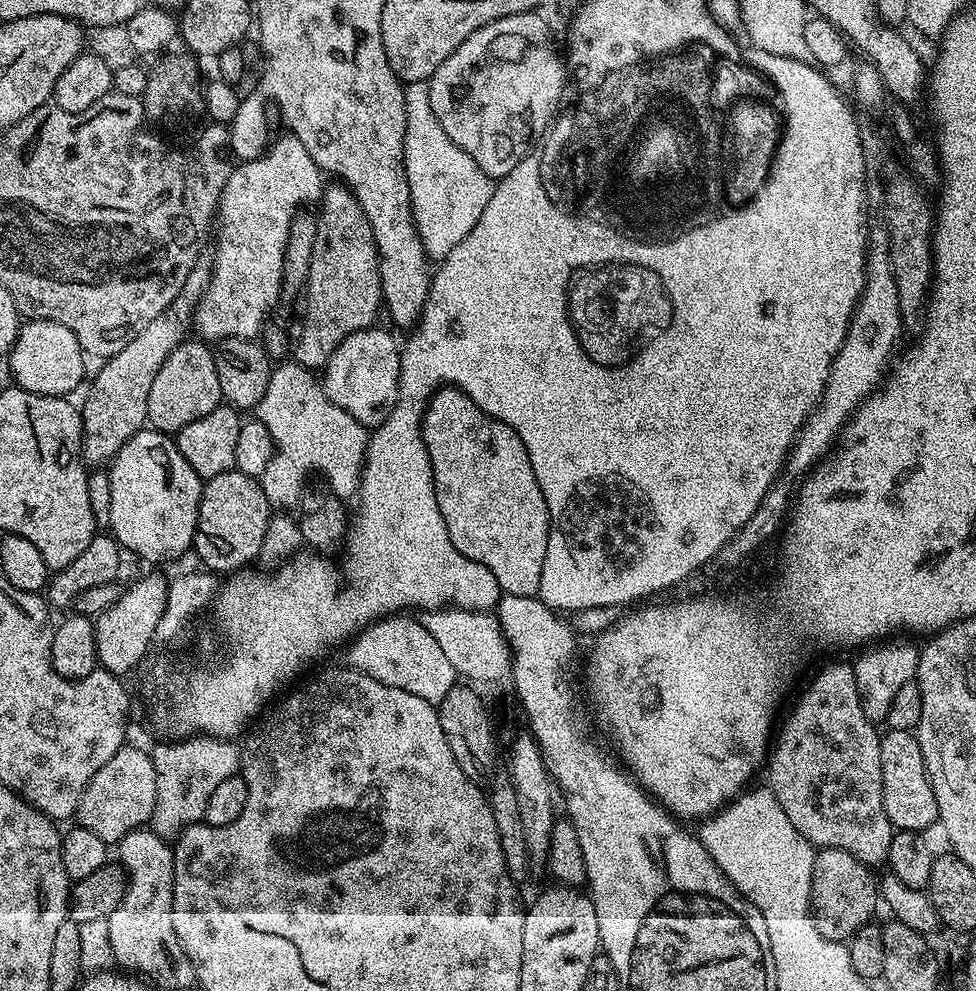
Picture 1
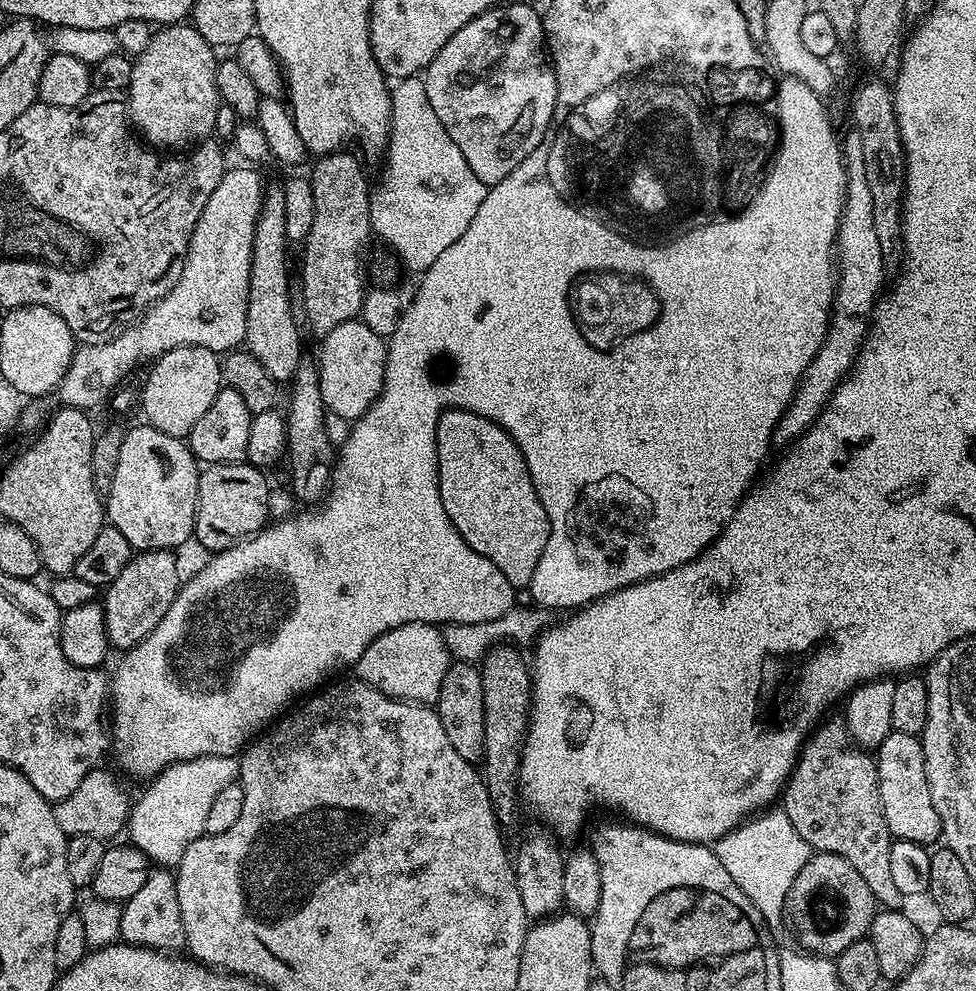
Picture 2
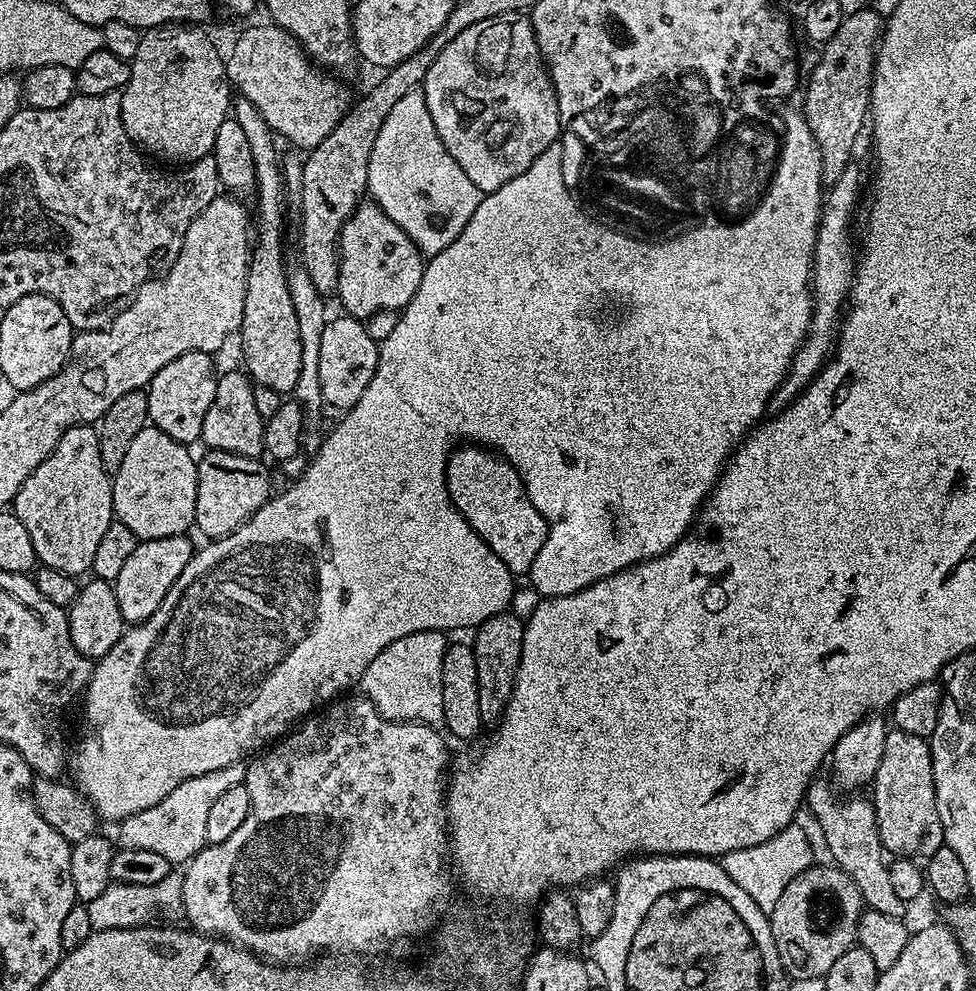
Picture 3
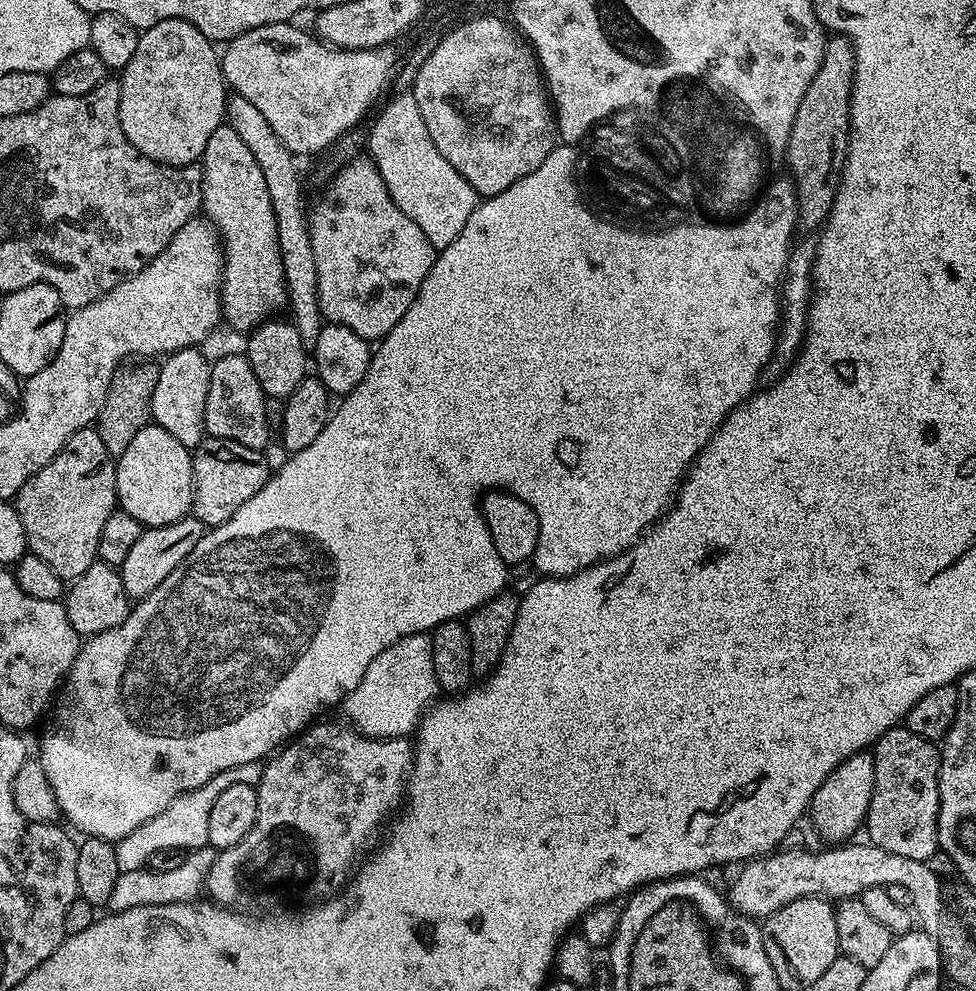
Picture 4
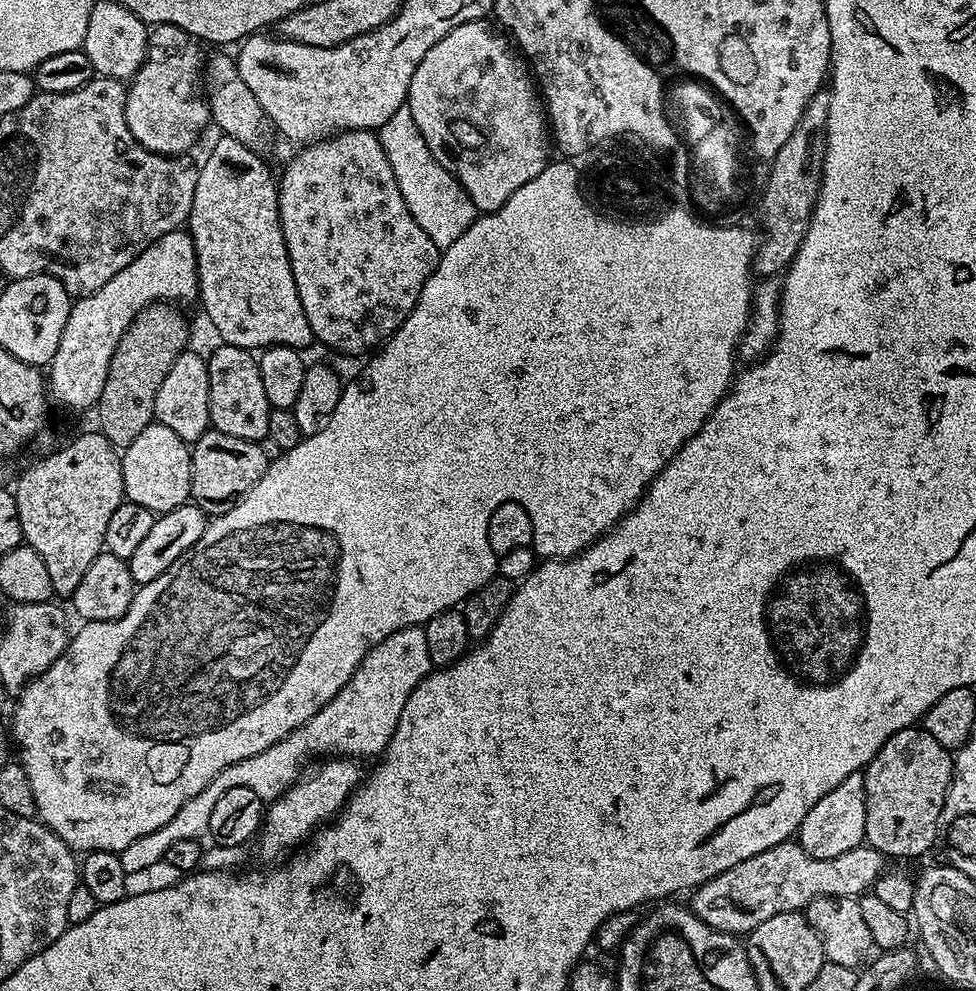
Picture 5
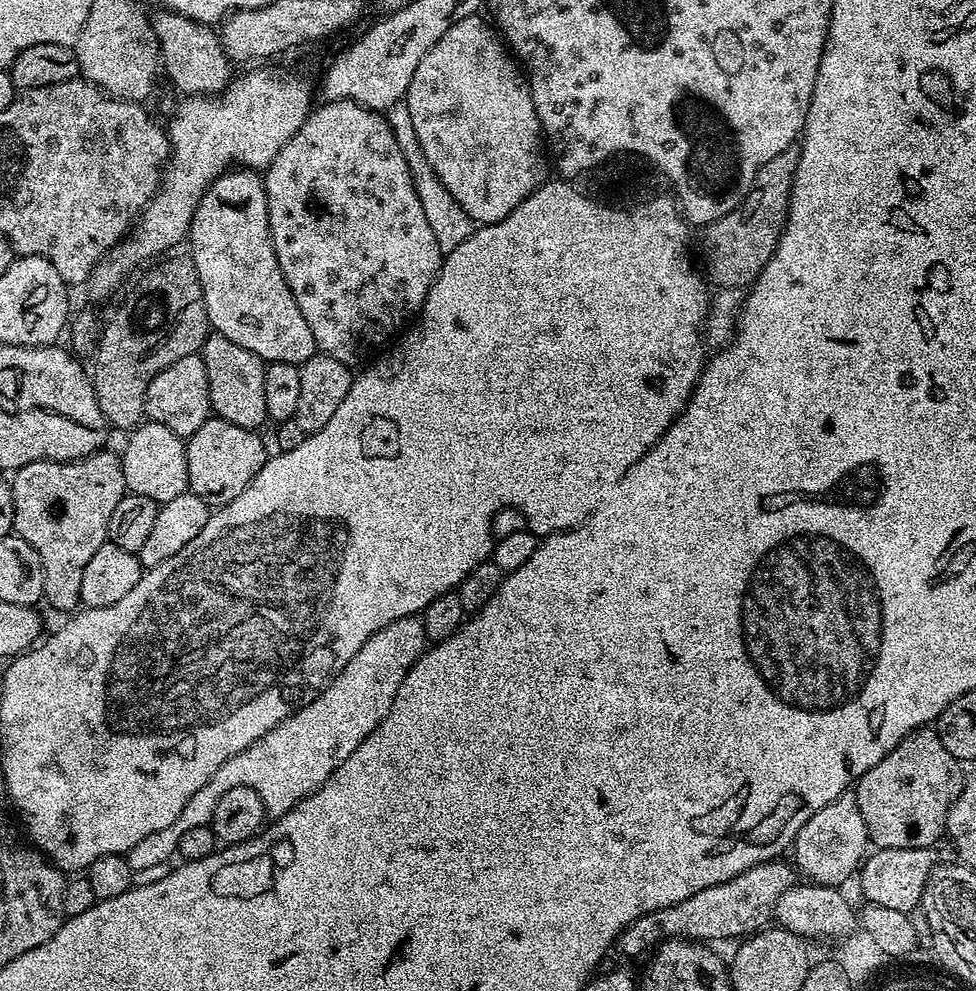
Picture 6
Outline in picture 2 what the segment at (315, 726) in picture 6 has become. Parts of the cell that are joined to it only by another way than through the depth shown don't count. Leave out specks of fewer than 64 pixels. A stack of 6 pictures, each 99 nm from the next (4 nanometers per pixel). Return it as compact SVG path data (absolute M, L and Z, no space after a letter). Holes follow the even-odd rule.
M410 622L376 636L358 658L354 672L361 680L374 686L394 700L410 700L413 704L435 705L442 690L442 678L450 663L443 631L437 625ZM199 756L193 760L179 760L177 764L163 768L157 776L151 777L149 784L152 785L140 797L135 797L132 811L128 814L126 836L132 847L142 850L153 865L179 864L182 854L186 854L186 846L205 835L206 814L215 796L226 786L237 783L239 774L240 761L236 756Z

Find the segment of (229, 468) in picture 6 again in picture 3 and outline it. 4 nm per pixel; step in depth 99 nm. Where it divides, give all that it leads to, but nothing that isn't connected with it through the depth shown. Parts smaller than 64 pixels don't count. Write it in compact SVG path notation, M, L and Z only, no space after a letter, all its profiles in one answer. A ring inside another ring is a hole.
M217 448L205 451L204 457L196 460L196 522L204 538L219 538L228 536L239 526L245 524L260 507L273 495L272 476L263 463L263 459L254 456L243 456L233 452L223 452Z

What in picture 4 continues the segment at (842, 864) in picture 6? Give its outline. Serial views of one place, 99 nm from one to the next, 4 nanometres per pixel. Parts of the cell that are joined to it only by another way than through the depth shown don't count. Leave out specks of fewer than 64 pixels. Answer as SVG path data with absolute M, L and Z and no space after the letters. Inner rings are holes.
M871 751L856 752L846 758L818 786L810 805L810 820L820 831L824 842L848 842L853 839L856 831L861 831L868 818L870 798L874 794L874 755Z

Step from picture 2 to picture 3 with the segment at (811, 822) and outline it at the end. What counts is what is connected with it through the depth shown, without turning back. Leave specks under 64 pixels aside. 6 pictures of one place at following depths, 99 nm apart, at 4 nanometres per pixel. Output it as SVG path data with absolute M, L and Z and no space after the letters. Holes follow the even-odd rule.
M813 779L808 785L806 808L816 815L829 854L844 856L842 867L855 880L865 905L871 911L903 917L906 902L898 898L898 893L890 883L889 861L880 841L876 811L871 799L864 797L863 800L860 794L841 794L829 781L828 785L826 781L820 779Z

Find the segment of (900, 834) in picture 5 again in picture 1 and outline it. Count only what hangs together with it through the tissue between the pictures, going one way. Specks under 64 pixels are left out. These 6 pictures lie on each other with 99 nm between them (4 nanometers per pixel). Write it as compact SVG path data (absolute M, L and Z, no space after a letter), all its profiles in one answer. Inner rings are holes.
M888 730L880 737L882 750L882 794L886 818L901 832L924 832L939 821L938 802L915 735L906 730Z

